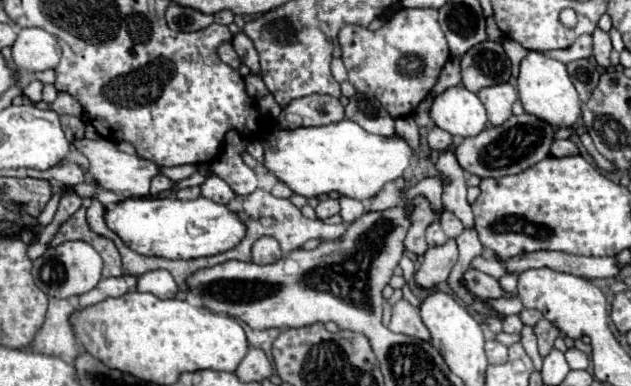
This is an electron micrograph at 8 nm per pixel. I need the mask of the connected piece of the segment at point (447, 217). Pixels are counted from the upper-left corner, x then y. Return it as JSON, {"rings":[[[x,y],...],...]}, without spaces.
{"rings":[[[446,210],[442,212],[440,224],[442,224],[442,230],[444,230],[444,234],[446,234],[448,238],[456,238],[456,236],[464,230],[462,222],[460,222],[452,212],[446,212]]]}

